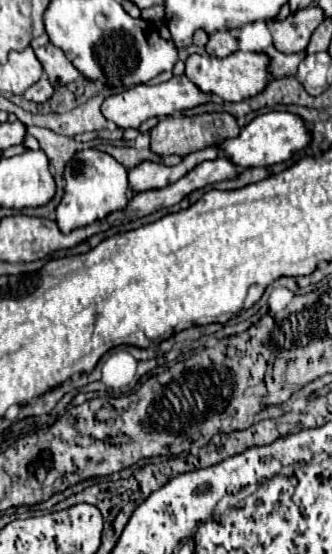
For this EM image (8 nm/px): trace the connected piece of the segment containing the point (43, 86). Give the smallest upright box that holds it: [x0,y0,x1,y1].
[23,74,53,104]

